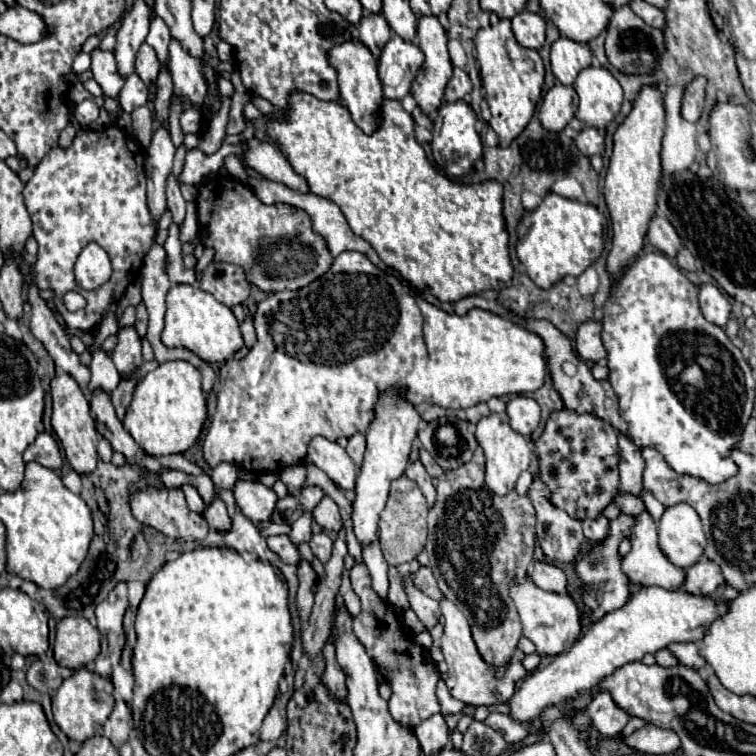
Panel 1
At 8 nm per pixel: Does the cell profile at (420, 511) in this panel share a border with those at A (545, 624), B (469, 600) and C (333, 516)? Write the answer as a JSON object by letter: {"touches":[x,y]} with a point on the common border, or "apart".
{"A":"apart","B":{"touches":[427,527]},"C":"apart"}

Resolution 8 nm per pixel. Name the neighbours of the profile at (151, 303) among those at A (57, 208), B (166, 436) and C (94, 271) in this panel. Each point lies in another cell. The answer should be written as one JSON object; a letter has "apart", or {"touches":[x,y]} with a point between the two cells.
{"A":{"touches":[143,257]},"B":{"touches":[183,360]},"C":"apart"}

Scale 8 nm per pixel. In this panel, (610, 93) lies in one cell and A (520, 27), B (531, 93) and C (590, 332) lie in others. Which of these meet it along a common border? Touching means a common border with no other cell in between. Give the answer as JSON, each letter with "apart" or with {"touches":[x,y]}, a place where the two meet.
{"A":"apart","B":"apart","C":"apart"}

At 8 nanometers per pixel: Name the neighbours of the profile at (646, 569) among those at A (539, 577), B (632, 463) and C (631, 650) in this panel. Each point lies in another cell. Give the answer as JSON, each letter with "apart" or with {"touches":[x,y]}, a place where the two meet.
{"A":"apart","B":{"touches":[630,494]},"C":{"touches":[661,586]}}

